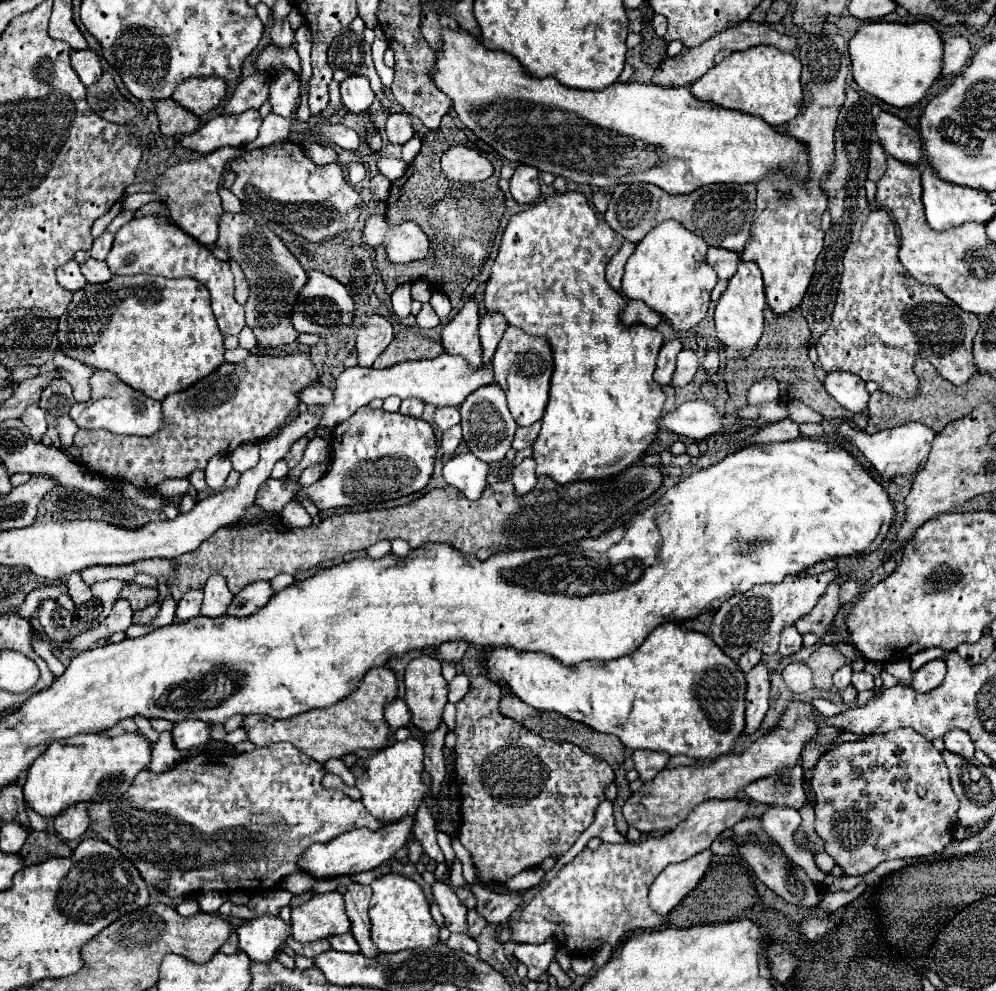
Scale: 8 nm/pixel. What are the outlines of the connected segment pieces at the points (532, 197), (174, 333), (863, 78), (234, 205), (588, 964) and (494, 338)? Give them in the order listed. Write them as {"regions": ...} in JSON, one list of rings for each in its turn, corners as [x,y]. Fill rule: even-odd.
{"regions":[[[[517,166],[513,178],[509,180],[509,190],[515,202],[533,204],[539,198],[539,170],[531,166]]],[[[113,276],[105,284],[87,284],[73,294],[71,304],[59,318],[61,350],[91,368],[109,370],[129,386],[163,400],[171,392],[189,388],[193,382],[211,374],[223,362],[223,334],[215,324],[207,288],[191,278],[163,276]]],[[[865,22],[849,40],[849,54],[855,82],[867,94],[895,108],[917,104],[931,84],[941,78],[943,40],[929,22]]],[[[221,188],[221,200],[223,200],[223,208],[227,212],[241,212],[241,202],[225,188]]],[[[575,954],[572,958],[571,967],[576,974],[589,974],[593,968],[593,960],[589,956],[577,956]]],[[[483,316],[481,326],[479,326],[479,336],[481,336],[481,348],[483,348],[483,364],[489,364],[493,358],[493,352],[505,332],[507,324],[503,324],[501,316]]]]}

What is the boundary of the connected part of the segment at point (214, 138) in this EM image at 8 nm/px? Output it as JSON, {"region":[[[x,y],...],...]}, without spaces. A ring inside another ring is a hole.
{"region":[[[247,110],[243,114],[223,114],[211,118],[203,128],[189,136],[181,136],[179,142],[185,148],[197,150],[201,154],[211,154],[223,146],[247,146],[259,136],[261,128],[259,110]]]}

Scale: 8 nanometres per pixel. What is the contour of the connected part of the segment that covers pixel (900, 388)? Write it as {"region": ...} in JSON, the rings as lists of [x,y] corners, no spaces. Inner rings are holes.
{"region":[[[873,210],[869,220],[863,224],[859,244],[849,244],[843,256],[843,278],[837,290],[837,304],[831,316],[827,332],[817,340],[817,352],[821,366],[831,370],[847,370],[863,380],[873,380],[879,384],[881,392],[889,392],[897,400],[915,400],[919,396],[919,380],[913,374],[915,354],[929,360],[939,376],[959,386],[965,384],[973,374],[975,366],[971,360],[971,344],[979,330],[979,320],[975,314],[961,310],[951,302],[939,288],[925,286],[917,282],[899,262],[899,236],[891,216],[885,210]]]}

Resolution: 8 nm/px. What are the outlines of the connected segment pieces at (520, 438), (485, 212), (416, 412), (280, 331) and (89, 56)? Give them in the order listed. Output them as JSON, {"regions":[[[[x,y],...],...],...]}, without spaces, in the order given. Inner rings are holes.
{"regions":[[[[535,422],[533,426],[527,426],[527,428],[517,428],[515,440],[513,440],[513,448],[515,450],[523,450],[527,446],[533,446],[537,436],[539,436],[539,430],[541,430],[541,422]]],[[[449,112],[443,118],[443,124],[435,130],[425,130],[425,132],[421,132],[421,128],[417,130],[423,146],[419,154],[415,156],[415,160],[409,164],[407,172],[395,182],[391,182],[391,190],[387,198],[387,220],[391,220],[393,224],[405,222],[405,220],[417,222],[423,228],[423,232],[429,236],[429,242],[431,242],[429,254],[421,261],[395,265],[385,260],[385,250],[379,247],[376,250],[375,266],[381,272],[381,278],[389,294],[403,282],[429,280],[437,290],[449,296],[453,306],[457,306],[465,288],[481,272],[485,260],[489,258],[489,252],[493,248],[493,242],[499,230],[501,216],[505,212],[505,198],[499,188],[499,168],[503,166],[503,162],[501,158],[493,158],[495,174],[487,182],[473,184],[473,186],[451,184],[441,174],[439,163],[441,152],[445,152],[449,146],[455,146],[455,144],[477,148],[473,134],[459,120],[459,116],[455,116],[455,112]],[[465,192],[473,194],[469,206],[461,204],[461,198],[465,196]]],[[[403,400],[399,412],[405,414],[405,416],[411,416],[411,418],[421,418],[423,402],[419,402],[419,400]]],[[[223,214],[219,220],[219,240],[215,244],[223,248],[229,260],[235,260],[249,282],[249,300],[245,304],[245,320],[253,330],[257,344],[263,348],[277,348],[297,340],[295,328],[291,328],[291,308],[299,302],[299,292],[307,284],[307,274],[297,258],[285,248],[271,228],[251,214]]],[[[73,50],[71,52],[71,64],[73,64],[75,72],[79,74],[79,78],[85,86],[95,84],[95,80],[99,80],[99,76],[103,74],[99,56],[93,50]]]]}

